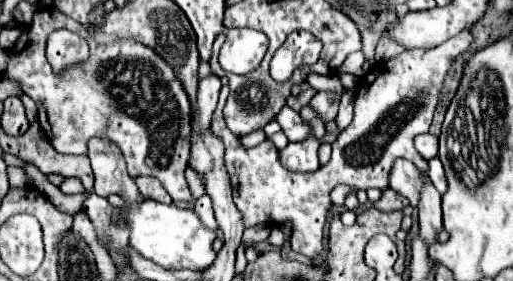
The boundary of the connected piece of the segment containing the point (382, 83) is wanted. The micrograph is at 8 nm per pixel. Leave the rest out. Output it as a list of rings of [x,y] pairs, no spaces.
[[[461,31],[457,37],[437,45],[435,49],[407,49],[405,53],[391,57],[389,61],[377,63],[357,83],[355,109],[351,125],[333,141],[331,159],[321,165],[315,173],[291,173],[281,167],[277,149],[263,141],[253,149],[245,149],[237,135],[233,135],[223,121],[223,105],[229,89],[221,89],[219,103],[213,113],[211,129],[223,139],[224,163],[233,185],[233,201],[245,219],[245,229],[265,223],[279,225],[283,221],[293,223],[291,249],[303,253],[309,259],[319,257],[323,251],[323,227],[327,211],[331,207],[329,193],[335,185],[351,185],[355,189],[389,187],[389,171],[395,159],[409,159],[419,171],[425,173],[427,161],[415,151],[413,139],[419,133],[427,133],[433,111],[439,103],[439,91],[453,59],[471,47],[471,33]]]

